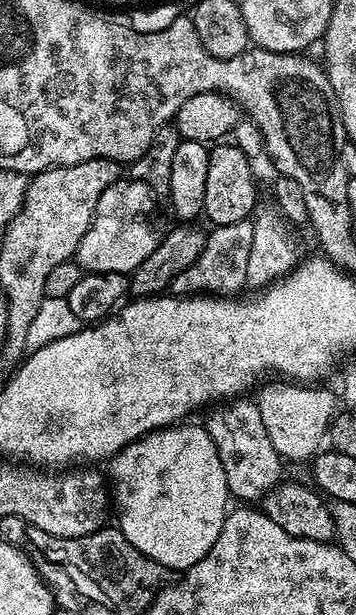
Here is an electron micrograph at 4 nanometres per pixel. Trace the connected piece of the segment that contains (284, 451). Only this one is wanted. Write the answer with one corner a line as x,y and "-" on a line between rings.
295,382
277,383
281,384
267,385
255,398
267,436
284,461
310,461
322,449
329,425
340,411
340,397
336,391
333,393
321,388
325,386
299,385

